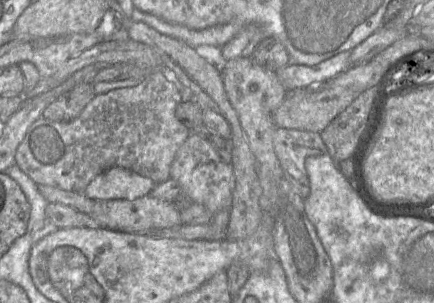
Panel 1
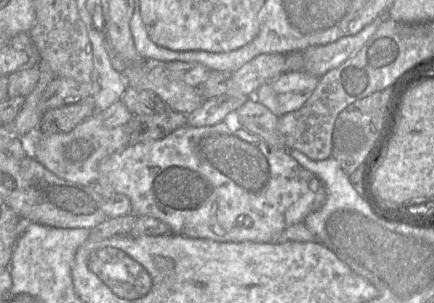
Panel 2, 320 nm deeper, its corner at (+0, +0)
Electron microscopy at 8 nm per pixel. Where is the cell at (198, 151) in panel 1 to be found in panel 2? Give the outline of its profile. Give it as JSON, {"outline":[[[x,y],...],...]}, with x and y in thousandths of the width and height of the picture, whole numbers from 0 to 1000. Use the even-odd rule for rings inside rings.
{"outline":[[[516,403],[470,419],[431,413],[403,429],[376,459],[297,479],[283,495],[235,525],[226,545],[226,561],[260,614],[270,640],[286,640],[297,650],[304,673],[304,696],[297,706],[309,706],[318,716],[350,713],[364,719],[387,739],[403,776],[502,799],[647,805],[638,799],[647,769],[677,739],[698,736],[714,703],[735,693],[747,677],[753,653],[747,604],[724,571],[696,551],[661,492],[636,492],[562,422],[532,429]]]}

